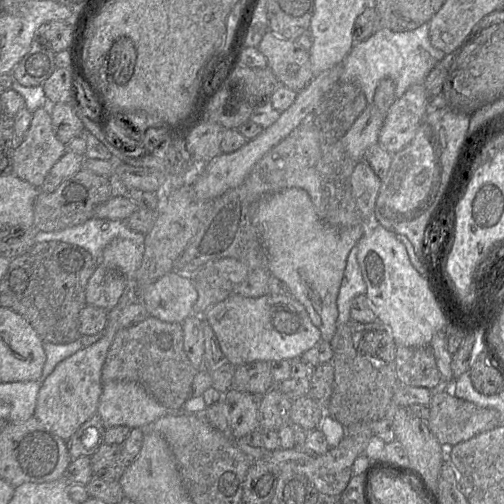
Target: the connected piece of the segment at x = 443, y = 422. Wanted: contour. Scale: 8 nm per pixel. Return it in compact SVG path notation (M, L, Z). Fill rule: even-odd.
M445 386L433 391L429 410L430 417L427 425L438 442L446 448L453 447L500 426L500 414L498 411L459 399L454 396L450 388Z

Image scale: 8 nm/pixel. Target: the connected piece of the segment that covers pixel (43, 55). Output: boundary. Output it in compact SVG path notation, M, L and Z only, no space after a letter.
M34 40L30 51L14 67L11 75L25 87L36 87L56 70L55 54Z

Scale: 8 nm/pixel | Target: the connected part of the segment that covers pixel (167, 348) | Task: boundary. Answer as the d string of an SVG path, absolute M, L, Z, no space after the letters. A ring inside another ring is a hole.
M149 316L115 335L102 368L102 387L113 381L135 382L167 410L178 411L191 395L197 372L184 351L182 324Z

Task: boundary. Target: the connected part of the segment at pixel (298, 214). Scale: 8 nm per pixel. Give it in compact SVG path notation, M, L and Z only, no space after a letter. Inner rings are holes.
M300 188L262 198L255 206L255 224L268 255L269 273L286 284L320 330L321 338L330 342L336 332L337 297L348 254L372 224L332 227L319 218L308 193Z

